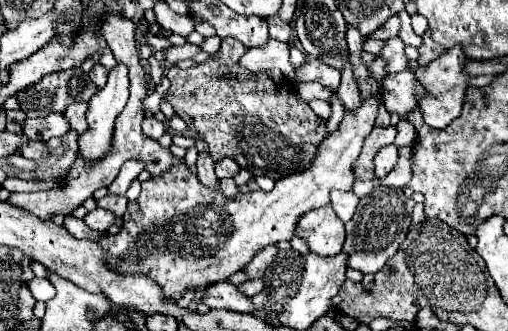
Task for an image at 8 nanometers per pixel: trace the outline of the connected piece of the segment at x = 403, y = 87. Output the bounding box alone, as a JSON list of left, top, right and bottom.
[382,69,426,117]

